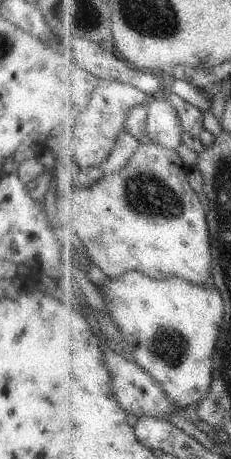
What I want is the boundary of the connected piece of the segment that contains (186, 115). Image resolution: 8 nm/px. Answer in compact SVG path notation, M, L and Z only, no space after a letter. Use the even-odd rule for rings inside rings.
M175 92L168 93L168 97L179 111L183 123L183 133L185 133L183 135L184 143L199 155L203 155L208 150L207 147L205 149L203 141L201 141L201 133L206 129L204 112Z

